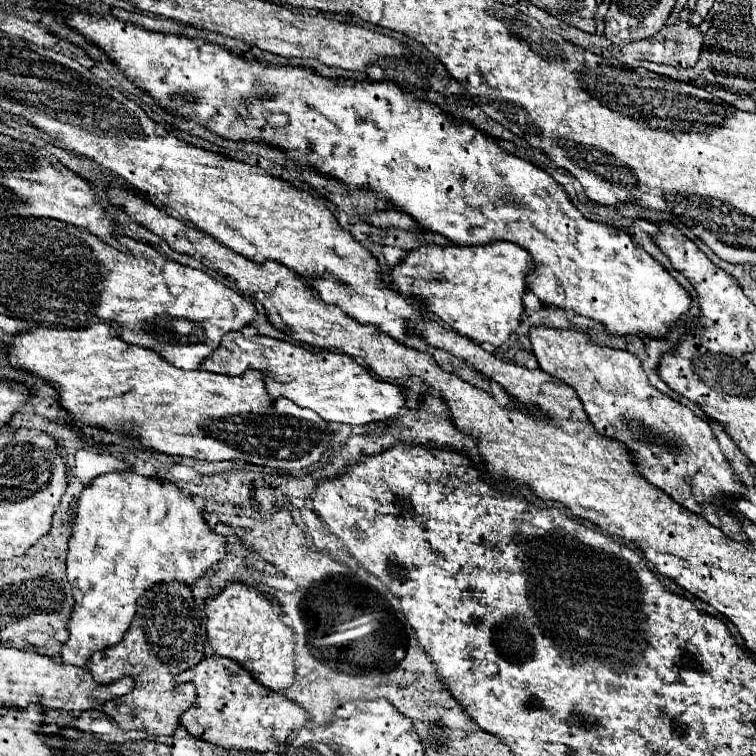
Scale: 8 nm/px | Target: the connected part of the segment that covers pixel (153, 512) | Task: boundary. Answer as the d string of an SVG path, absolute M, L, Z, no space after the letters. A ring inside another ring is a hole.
M128 469L98 475L90 487L80 493L78 515L68 541L66 573L72 585L74 611L68 619L68 641L62 645L60 657L68 665L86 667L92 653L116 645L136 615L136 601L156 583L180 581L192 587L210 567L220 563L226 555L224 537L212 531L192 497L182 497L180 489L172 483L136 475Z

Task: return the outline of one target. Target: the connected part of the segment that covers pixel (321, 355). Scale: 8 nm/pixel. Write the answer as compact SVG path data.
M242 331L228 333L222 337L220 347L202 363L204 371L210 373L244 373L246 369L256 369L264 375L264 385L270 399L286 397L298 407L312 409L324 421L348 423L348 425L366 425L372 421L382 421L396 415L404 407L406 391L374 379L366 367L356 363L344 353L318 351L310 353L302 347L296 347L286 341L262 337L262 335L244 335Z

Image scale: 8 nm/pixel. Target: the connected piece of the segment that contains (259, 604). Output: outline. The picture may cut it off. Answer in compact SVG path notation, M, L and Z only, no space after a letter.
M230 583L218 597L206 599L204 613L208 617L206 635L208 635L208 643L214 655L236 661L240 667L244 667L254 677L254 681L258 681L260 685L272 691L284 691L294 683L294 637L290 629L280 621L282 609L278 601L270 601L256 587L246 587L244 583Z

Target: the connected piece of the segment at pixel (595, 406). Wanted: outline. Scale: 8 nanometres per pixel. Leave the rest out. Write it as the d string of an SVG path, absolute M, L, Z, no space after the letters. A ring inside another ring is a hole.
M538 325L530 329L528 337L540 369L578 393L586 415L600 433L632 449L638 471L648 483L670 493L674 501L702 515L728 537L744 541L744 531L724 509L728 495L742 495L744 485L728 469L728 461L724 461L706 421L652 387L636 355L624 349L596 345L588 339L586 331ZM708 501L714 501L714 505Z

